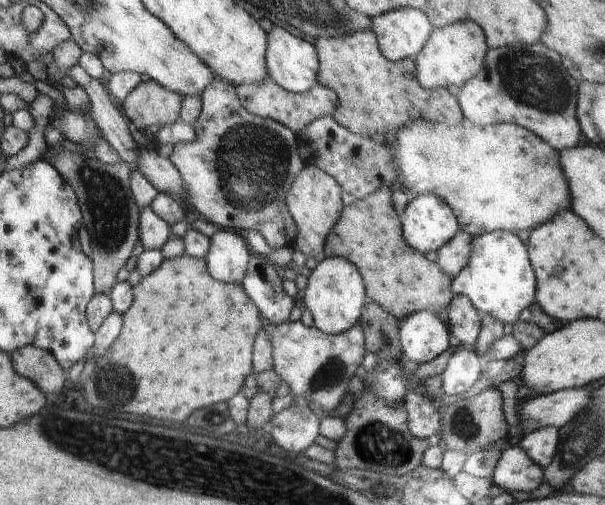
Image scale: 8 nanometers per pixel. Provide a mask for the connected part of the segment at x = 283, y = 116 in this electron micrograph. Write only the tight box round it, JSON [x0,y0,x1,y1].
[235,76,337,134]

